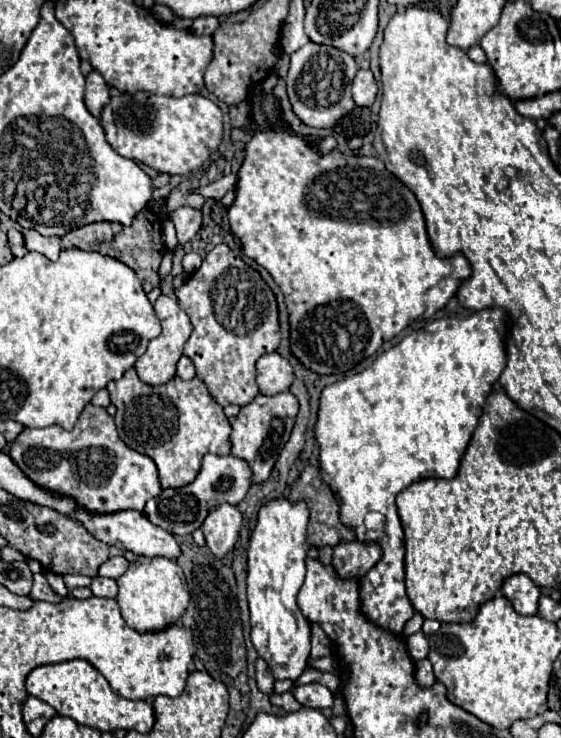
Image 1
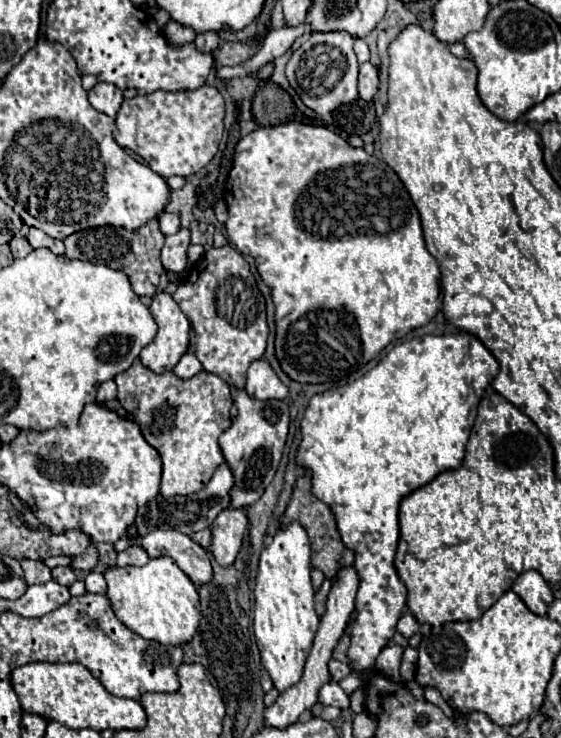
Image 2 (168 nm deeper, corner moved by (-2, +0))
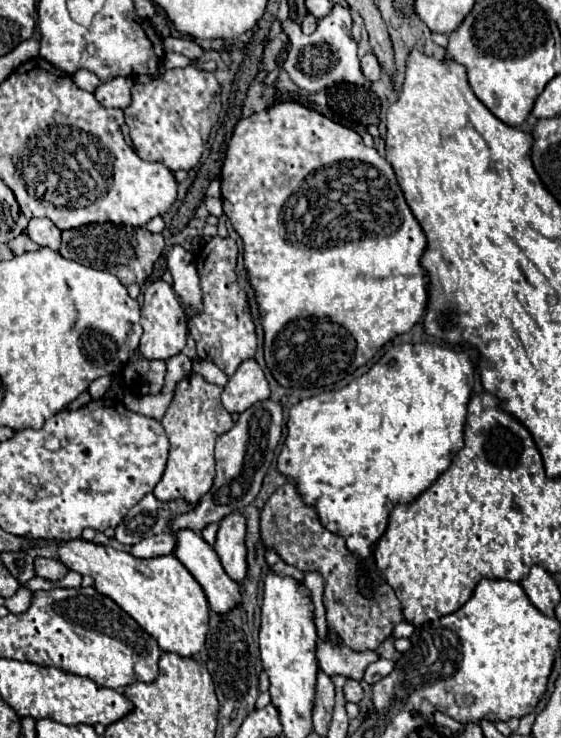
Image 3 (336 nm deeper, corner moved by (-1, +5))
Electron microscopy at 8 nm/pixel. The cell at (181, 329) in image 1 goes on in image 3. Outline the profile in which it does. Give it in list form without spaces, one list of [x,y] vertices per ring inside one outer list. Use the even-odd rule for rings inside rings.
[[[163,280],[151,282],[145,288],[145,302],[141,308],[141,326],[143,326],[143,336],[139,344],[139,352],[147,360],[169,360],[175,354],[179,354],[185,348],[187,342],[187,318],[181,302],[177,300],[177,294],[169,284]]]

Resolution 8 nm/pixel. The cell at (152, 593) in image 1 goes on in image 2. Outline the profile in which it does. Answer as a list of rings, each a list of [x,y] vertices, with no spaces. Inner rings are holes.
[[[156,557],[144,567],[106,567],[106,597],[118,619],[144,639],[164,645],[186,645],[200,625],[200,597],[188,575],[170,557]]]

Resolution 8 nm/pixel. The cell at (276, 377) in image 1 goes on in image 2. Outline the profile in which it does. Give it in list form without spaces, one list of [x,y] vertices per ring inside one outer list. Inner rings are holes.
[[[258,359],[248,367],[248,379],[244,391],[252,399],[286,399],[288,389],[272,371],[266,359]]]

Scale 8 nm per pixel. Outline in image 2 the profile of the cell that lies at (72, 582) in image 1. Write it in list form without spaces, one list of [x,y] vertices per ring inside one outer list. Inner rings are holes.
[[[56,567],[56,569],[52,569],[52,579],[56,583],[60,583],[60,585],[70,587],[76,581],[76,575],[74,575],[74,571],[70,567]]]

